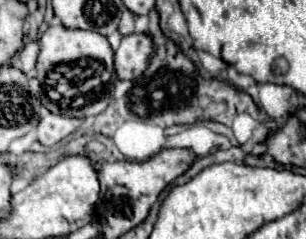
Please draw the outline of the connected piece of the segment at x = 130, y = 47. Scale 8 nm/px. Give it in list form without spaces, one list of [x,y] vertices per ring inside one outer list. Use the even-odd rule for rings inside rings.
[[[148,33],[126,35],[116,53],[116,73],[120,79],[138,79],[152,55],[152,39]]]

